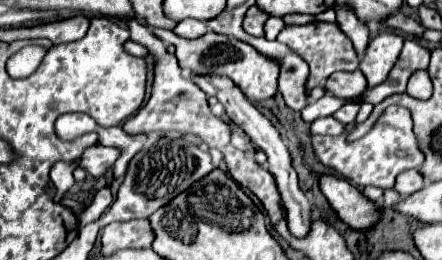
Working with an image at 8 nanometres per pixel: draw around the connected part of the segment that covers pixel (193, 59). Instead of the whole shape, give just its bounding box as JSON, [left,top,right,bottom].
[170,31,278,101]

